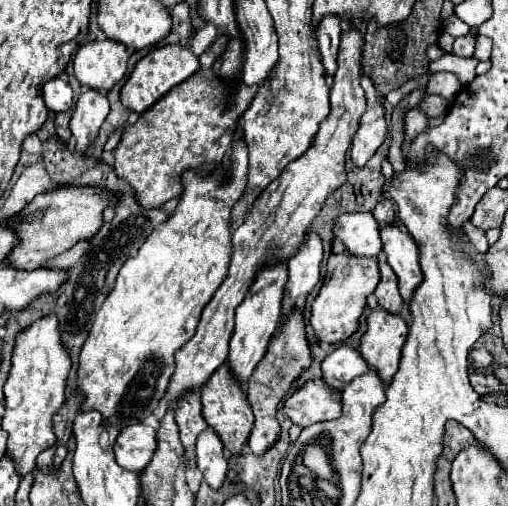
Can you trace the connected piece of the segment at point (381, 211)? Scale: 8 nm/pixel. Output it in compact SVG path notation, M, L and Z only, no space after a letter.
M383 199L383 201L375 207L373 215L375 215L375 219L377 219L381 225L387 225L387 223L395 223L395 221L397 221L397 219L395 219L395 211L393 211L393 205L391 205L389 199Z

